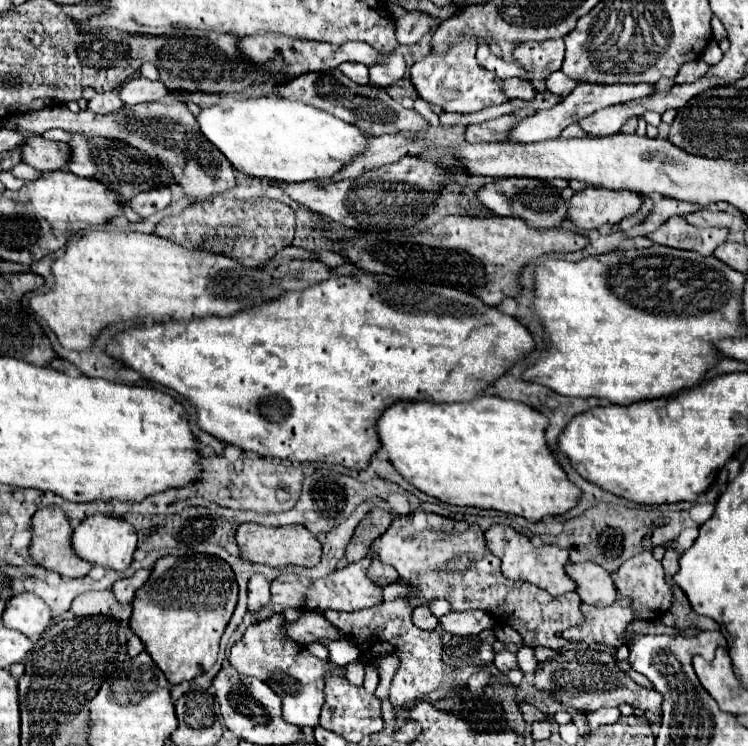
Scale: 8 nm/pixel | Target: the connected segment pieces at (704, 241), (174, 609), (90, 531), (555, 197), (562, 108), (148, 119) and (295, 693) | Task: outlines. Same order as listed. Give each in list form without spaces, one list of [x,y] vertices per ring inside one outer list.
[[[673,216],[669,218],[653,236],[649,236],[655,244],[695,250],[703,256],[711,256],[719,244],[727,240],[727,230],[723,228],[695,228],[685,218]]]
[[[195,554],[183,558],[163,556],[155,562],[149,580],[135,592],[135,598],[131,602],[133,614],[129,626],[141,638],[145,652],[163,670],[169,684],[181,684],[211,670],[211,666],[217,660],[219,638],[231,620],[235,604],[237,604],[237,582],[233,570],[225,560],[207,554]]]
[[[89,516],[73,530],[71,548],[81,560],[123,572],[133,562],[133,552],[137,548],[137,534],[135,534],[135,528],[131,524],[127,524],[123,518]]]
[[[499,178],[477,192],[477,198],[483,206],[487,206],[497,216],[517,216],[533,228],[549,228],[557,226],[567,216],[567,202],[561,198],[561,192],[545,182],[545,180],[529,180],[529,178]]]
[[[577,84],[577,88],[563,98],[561,104],[557,104],[551,110],[541,110],[533,116],[527,116],[525,120],[521,120],[513,132],[511,132],[511,142],[543,142],[543,140],[553,140],[561,134],[563,128],[567,128],[569,124],[589,116],[591,112],[597,112],[601,108],[613,106],[613,104],[623,104],[635,98],[643,98],[653,94],[653,84],[613,84],[613,86],[599,86],[599,84]]]
[[[165,96],[159,102],[145,102],[135,106],[123,106],[111,114],[93,114],[89,110],[71,112],[65,106],[53,106],[43,110],[29,110],[23,114],[15,114],[11,122],[27,132],[29,136],[41,136],[45,130],[61,128],[65,132],[79,132],[85,138],[109,138],[119,140],[131,148],[137,148],[147,158],[159,160],[175,178],[175,182],[183,188],[187,196],[193,200],[205,200],[213,194],[231,190],[235,186],[235,170],[227,162],[227,158],[213,148],[213,144],[201,134],[201,128],[189,108],[175,100],[173,96]]]
[[[275,614],[267,620],[251,624],[245,630],[243,638],[231,646],[229,662],[237,672],[243,672],[245,676],[255,676],[269,684],[269,688],[283,700],[283,718],[289,724],[315,728],[319,724],[319,714],[325,702],[323,694],[325,676],[333,672],[345,676],[347,666],[337,666],[331,660],[319,660],[307,650],[305,644],[289,640],[283,634],[283,624],[285,624],[283,614]]]

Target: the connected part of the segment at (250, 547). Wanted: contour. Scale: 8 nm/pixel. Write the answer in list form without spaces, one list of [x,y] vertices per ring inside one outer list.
[[[239,524],[237,528],[237,544],[241,548],[241,558],[253,564],[267,564],[273,568],[293,566],[317,566],[321,560],[321,542],[301,524],[279,526],[279,528],[265,528],[259,524]]]

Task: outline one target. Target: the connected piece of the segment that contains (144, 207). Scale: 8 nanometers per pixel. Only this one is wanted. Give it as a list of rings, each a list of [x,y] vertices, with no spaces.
[[[165,186],[165,188],[153,188],[149,192],[139,192],[129,204],[137,214],[149,218],[151,214],[167,208],[169,202],[171,202],[171,188]]]

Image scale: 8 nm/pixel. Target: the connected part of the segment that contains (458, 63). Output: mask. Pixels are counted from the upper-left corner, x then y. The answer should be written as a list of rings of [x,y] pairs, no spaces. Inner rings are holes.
[[[459,40],[455,48],[449,48],[447,54],[429,54],[427,58],[415,62],[411,66],[411,82],[417,88],[419,96],[429,102],[437,104],[447,112],[479,112],[489,106],[499,106],[509,98],[503,94],[501,86],[503,80],[497,80],[493,72],[481,68],[475,60],[475,50],[478,42],[475,40]]]

